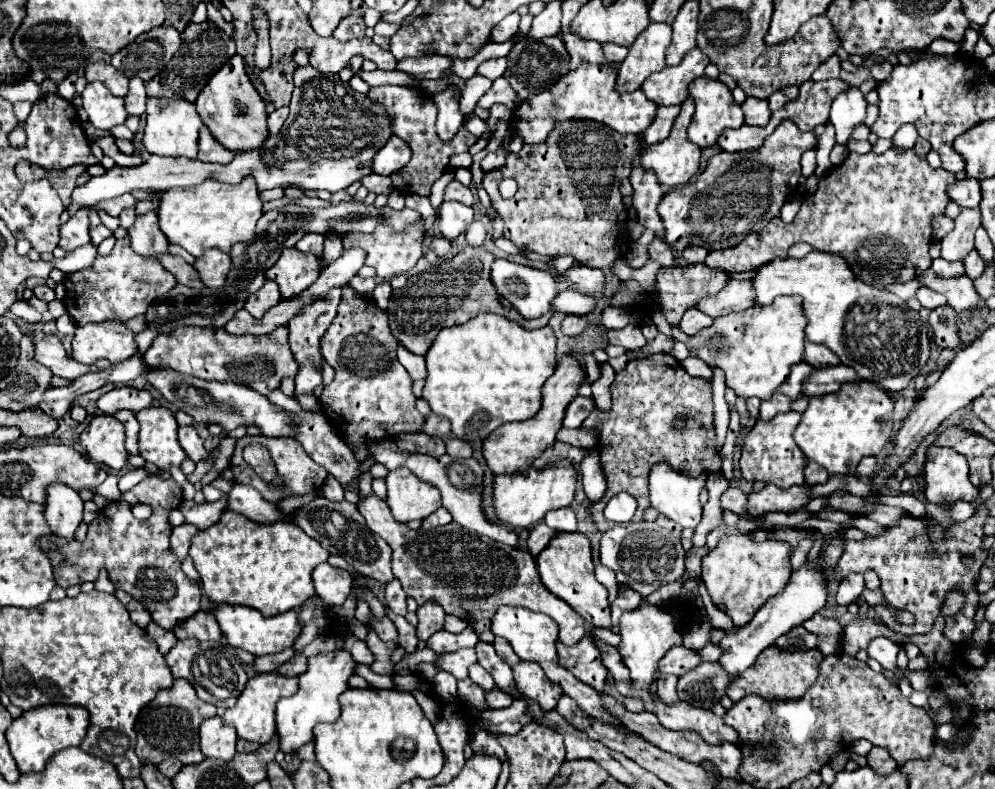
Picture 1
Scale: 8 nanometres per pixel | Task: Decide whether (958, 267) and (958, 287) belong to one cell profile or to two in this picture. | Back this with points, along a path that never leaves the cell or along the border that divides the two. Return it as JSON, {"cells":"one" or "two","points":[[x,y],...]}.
{"cells":"two","points":[[931,267],[932,270],[934,270],[934,272],[940,278],[950,279],[965,275]]}

